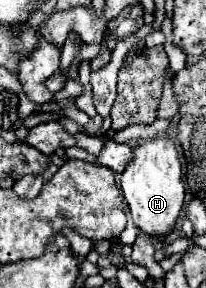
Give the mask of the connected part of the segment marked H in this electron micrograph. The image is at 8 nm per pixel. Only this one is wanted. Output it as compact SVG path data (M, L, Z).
M154 137L140 143L134 149L134 161L120 175L120 185L124 199L130 207L134 225L150 235L152 239L164 241L176 225L176 219L184 205L184 183L182 183L182 165L178 151L168 137Z

